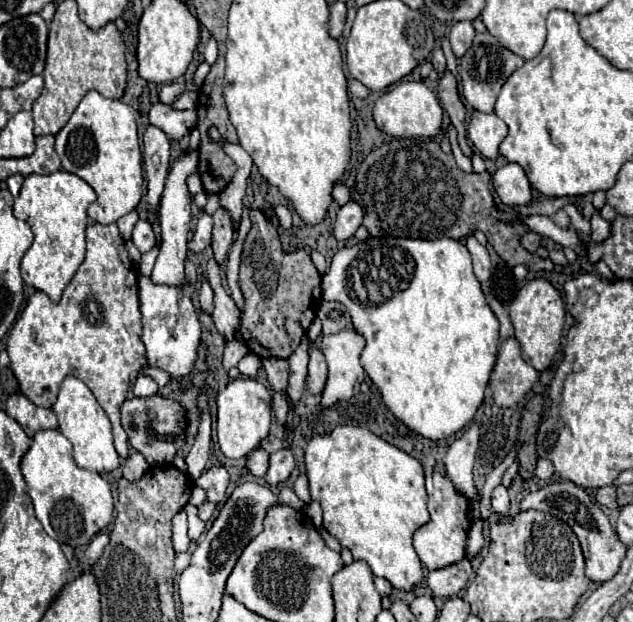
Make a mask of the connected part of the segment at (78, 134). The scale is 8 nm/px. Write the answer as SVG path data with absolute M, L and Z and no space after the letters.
M90 90L82 102L78 104L76 112L68 120L68 124L56 134L56 152L62 160L62 168L66 172L72 172L86 180L94 192L98 194L98 200L88 206L88 216L98 222L98 224L112 224L124 214L132 212L138 202L142 199L142 154L138 134L136 134L136 120L134 120L134 110L132 106L120 102L120 100L110 100L104 98L100 92Z

